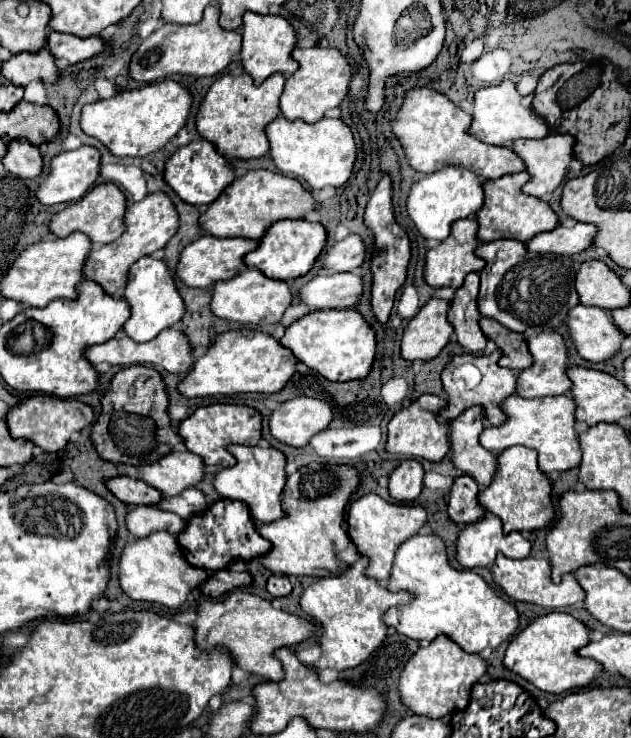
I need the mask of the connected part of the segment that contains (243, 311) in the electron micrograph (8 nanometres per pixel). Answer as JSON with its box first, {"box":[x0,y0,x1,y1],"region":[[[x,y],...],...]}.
{"box":[211,268,293,326],"region":[[[245,268],[243,272],[237,274],[237,278],[213,286],[211,310],[223,320],[233,320],[251,326],[265,326],[265,324],[277,324],[283,312],[289,308],[291,300],[293,296],[287,282],[267,278],[263,272],[257,272],[257,268]]]}

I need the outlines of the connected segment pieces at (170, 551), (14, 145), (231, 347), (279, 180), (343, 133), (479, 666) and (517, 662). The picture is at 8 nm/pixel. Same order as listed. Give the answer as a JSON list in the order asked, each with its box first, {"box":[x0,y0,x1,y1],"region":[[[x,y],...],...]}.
[{"box":[119,532,209,608],"region":[[[153,532],[147,538],[139,538],[133,544],[125,546],[119,564],[119,582],[127,596],[133,600],[159,602],[169,608],[179,608],[191,590],[199,588],[205,580],[209,580],[209,572],[203,568],[195,568],[185,560],[181,546],[177,544],[177,536],[169,532]]]},{"box":[1,140,43,178],"region":[[[27,140],[9,142],[9,150],[1,162],[17,178],[37,178],[43,172],[43,158],[39,148]]]},{"box":[179,330,297,396],"region":[[[231,330],[215,340],[207,354],[195,360],[187,378],[179,384],[183,396],[213,396],[213,394],[239,394],[263,392],[273,394],[285,388],[297,372],[297,358],[273,336],[259,330]]]},{"box":[201,170,317,240],"region":[[[251,170],[245,176],[237,178],[225,192],[219,196],[217,202],[209,206],[205,214],[201,214],[201,226],[205,232],[211,232],[217,238],[253,238],[259,240],[271,224],[283,218],[305,218],[311,210],[317,208],[317,200],[311,192],[303,190],[301,182],[271,170]]]},{"box":[267,116,357,190],"region":[[[277,116],[267,128],[267,136],[275,166],[283,174],[305,180],[313,190],[325,186],[343,186],[353,174],[357,146],[351,128],[343,120],[323,118],[315,124],[307,124],[303,120],[285,120],[283,116]]]},{"box":[399,636,487,718],"region":[[[437,636],[429,646],[419,648],[405,666],[399,692],[401,700],[415,714],[429,718],[447,718],[469,706],[473,684],[487,674],[487,662],[479,654],[467,654],[459,644],[453,644],[447,636]]]},{"box":[503,612,603,694],"region":[[[551,612],[531,622],[513,638],[505,652],[503,664],[525,680],[533,682],[539,690],[563,694],[589,686],[603,672],[601,664],[579,656],[579,650],[585,644],[589,644],[589,628],[581,620],[573,618],[571,614]]]}]

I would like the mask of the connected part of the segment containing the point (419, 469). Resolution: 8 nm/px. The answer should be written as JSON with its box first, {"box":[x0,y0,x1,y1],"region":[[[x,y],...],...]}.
{"box":[389,460,423,502],"region":[[[417,460],[401,462],[389,480],[389,494],[397,502],[411,502],[423,490],[423,466]]]}

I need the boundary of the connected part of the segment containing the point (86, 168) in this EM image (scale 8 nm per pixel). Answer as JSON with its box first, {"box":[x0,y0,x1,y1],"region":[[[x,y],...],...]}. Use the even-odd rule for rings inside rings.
{"box":[37,146,101,204],"region":[[[81,146],[63,152],[51,160],[49,176],[37,188],[37,198],[43,204],[61,204],[81,200],[97,182],[101,154],[93,146]]]}

